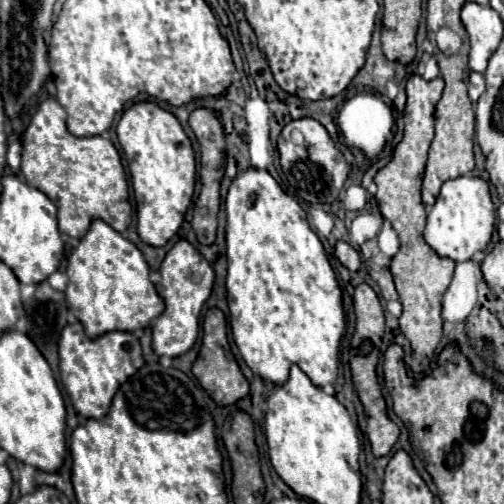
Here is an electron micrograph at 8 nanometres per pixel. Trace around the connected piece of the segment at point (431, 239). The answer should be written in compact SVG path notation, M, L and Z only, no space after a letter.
M464 175L458 179L450 179L442 185L442 191L434 207L428 213L424 239L440 257L464 263L470 261L474 253L486 251L486 247L492 241L494 223L496 223L496 209L490 199L488 183L478 177Z

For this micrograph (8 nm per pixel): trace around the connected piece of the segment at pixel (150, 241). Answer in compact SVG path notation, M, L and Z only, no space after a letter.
M136 103L124 111L116 127L128 161L138 211L136 231L150 247L164 247L180 229L196 187L196 157L178 119L154 103Z

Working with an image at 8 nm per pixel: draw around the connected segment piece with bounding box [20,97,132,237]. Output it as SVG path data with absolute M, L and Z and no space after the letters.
M46 99L38 107L38 111L32 115L30 125L26 127L26 155L22 151L22 163L20 173L26 179L28 185L40 189L54 201L58 207L58 227L62 233L70 237L82 237L86 229L90 227L92 219L102 219L116 231L124 231L130 225L132 205L128 195L128 181L124 175L124 167L120 161L120 155L110 139L106 137L74 137L66 129L66 111L56 99Z

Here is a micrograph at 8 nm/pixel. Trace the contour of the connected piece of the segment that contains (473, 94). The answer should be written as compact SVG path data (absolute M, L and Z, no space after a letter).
M470 73L470 83L468 83L468 95L472 99L472 103L478 101L478 97L486 91L484 85L484 75L482 73Z

